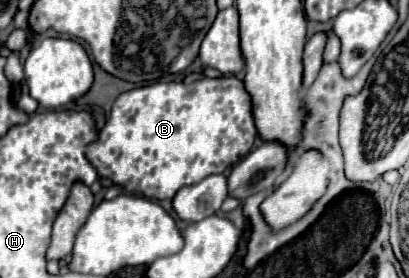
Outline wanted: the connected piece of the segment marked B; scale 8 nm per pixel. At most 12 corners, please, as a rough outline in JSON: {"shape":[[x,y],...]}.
{"shape":[[235,76],[119,94],[87,158],[153,200],[257,138]]}

